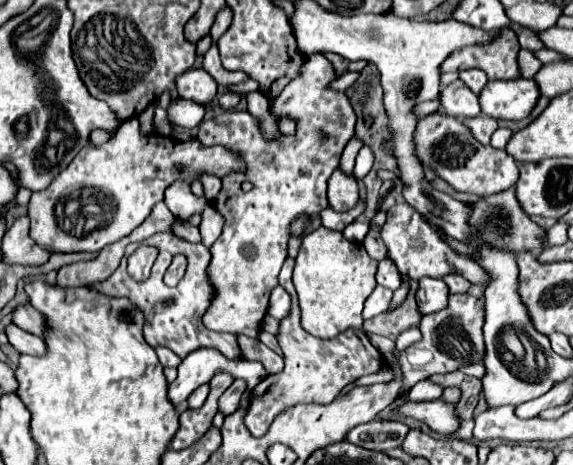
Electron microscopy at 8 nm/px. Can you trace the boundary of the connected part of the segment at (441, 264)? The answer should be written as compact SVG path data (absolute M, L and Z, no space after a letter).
M399 203L387 211L387 223L381 231L381 239L387 247L387 257L397 265L397 269L403 277L403 283L393 293L393 299L391 299L391 305L387 311L393 311L395 307L399 307L399 303L403 299L407 299L407 291L409 291L407 283L421 279L423 275L445 277L447 273L457 273L457 275L463 275L465 279L469 279L471 283L487 285L485 271L477 263L473 263L473 259L469 259L465 255L455 255L455 251L443 241L443 237L437 233L437 229L431 223L427 223L413 207L407 207L407 203Z

